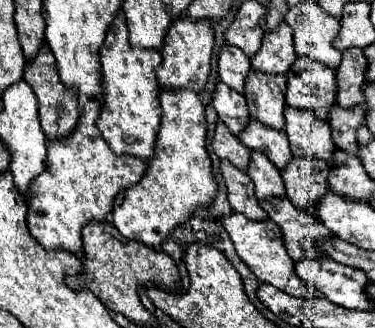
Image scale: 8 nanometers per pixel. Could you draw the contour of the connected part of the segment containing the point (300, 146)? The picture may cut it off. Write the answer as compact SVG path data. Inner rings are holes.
M289 106L285 108L285 122L285 132L295 156L311 156L329 166L335 164L337 148L331 140L331 126L327 122L317 122L313 114L305 114L305 110L289 110Z

